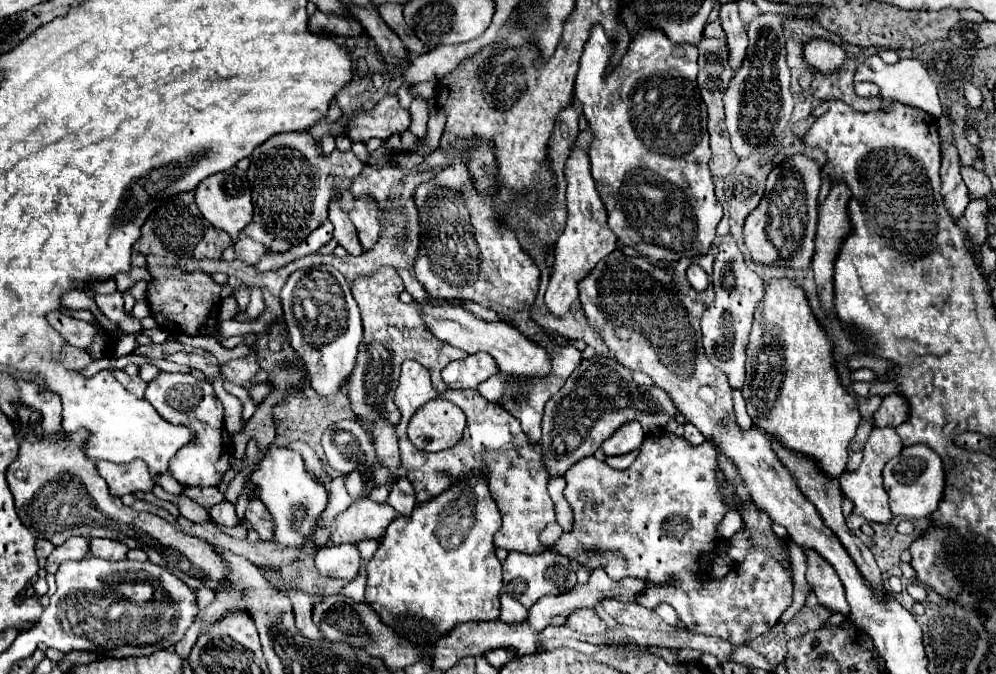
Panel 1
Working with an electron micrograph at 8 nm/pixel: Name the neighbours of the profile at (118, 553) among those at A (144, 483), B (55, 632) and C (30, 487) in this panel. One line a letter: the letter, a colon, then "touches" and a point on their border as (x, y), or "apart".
A: apart
B: touches (106, 558)
C: touches (112, 539)

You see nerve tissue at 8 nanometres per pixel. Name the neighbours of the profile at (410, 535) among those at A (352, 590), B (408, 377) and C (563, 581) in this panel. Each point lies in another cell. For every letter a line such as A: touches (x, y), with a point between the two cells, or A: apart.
A: touches (365, 582)
B: touches (490, 495)
C: touches (502, 576)

